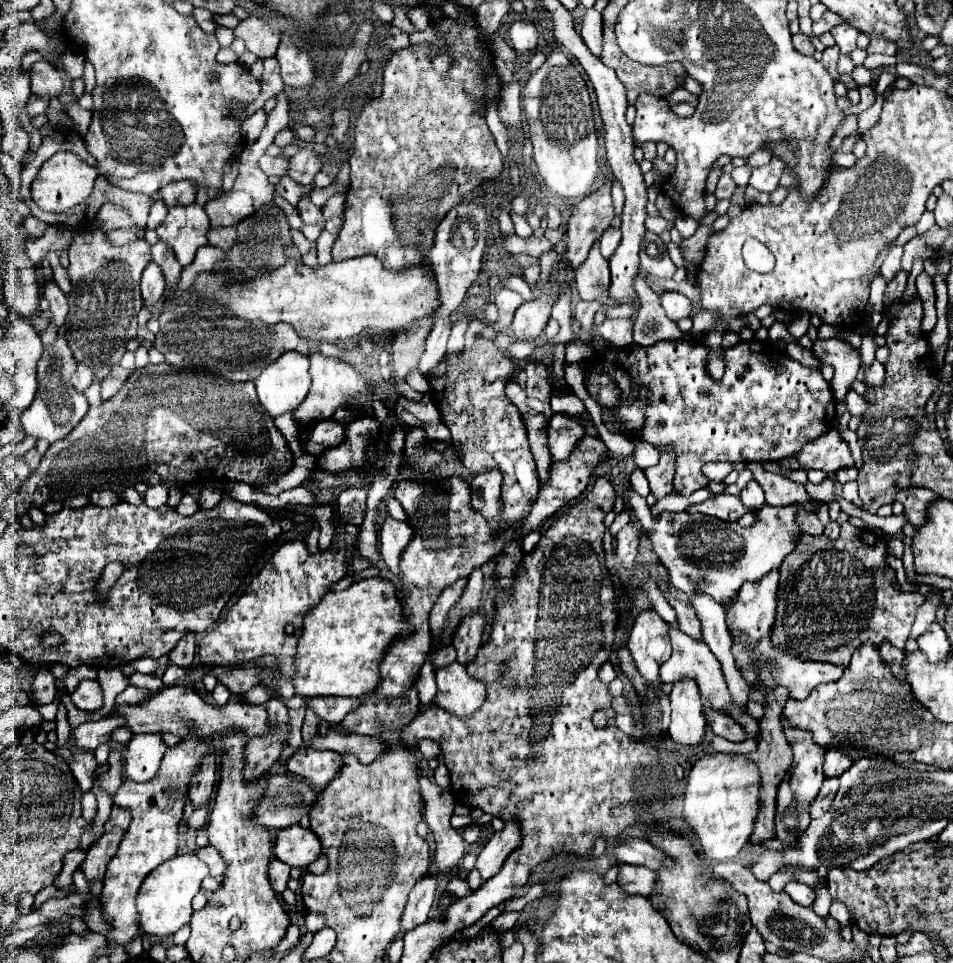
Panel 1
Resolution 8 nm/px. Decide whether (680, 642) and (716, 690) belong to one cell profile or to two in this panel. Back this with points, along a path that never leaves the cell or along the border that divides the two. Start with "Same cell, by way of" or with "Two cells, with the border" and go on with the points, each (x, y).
Same cell, by way of (696, 667)

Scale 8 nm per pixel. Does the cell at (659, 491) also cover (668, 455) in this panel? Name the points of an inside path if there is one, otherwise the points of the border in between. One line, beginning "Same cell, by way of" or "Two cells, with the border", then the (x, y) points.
Same cell, by way of (654, 478), (656, 471)

